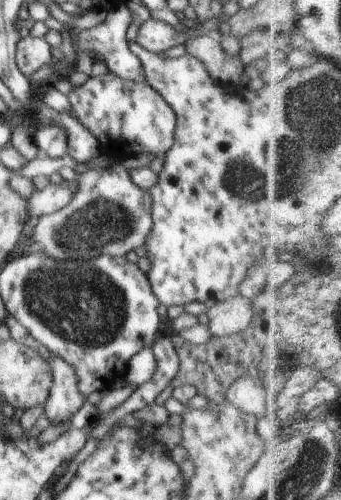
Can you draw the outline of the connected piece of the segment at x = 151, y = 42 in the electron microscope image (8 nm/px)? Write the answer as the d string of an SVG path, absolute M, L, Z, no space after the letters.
M150 17L141 24L135 41L144 50L158 54L183 44L186 38L165 21Z

